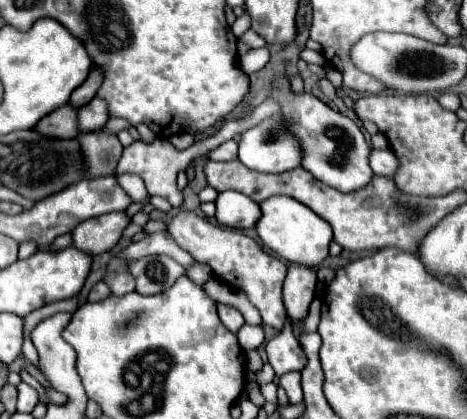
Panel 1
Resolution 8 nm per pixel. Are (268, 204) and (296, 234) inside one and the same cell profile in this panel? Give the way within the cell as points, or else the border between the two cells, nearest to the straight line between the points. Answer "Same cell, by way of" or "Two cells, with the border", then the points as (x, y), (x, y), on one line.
Same cell, by way of (282, 209)

